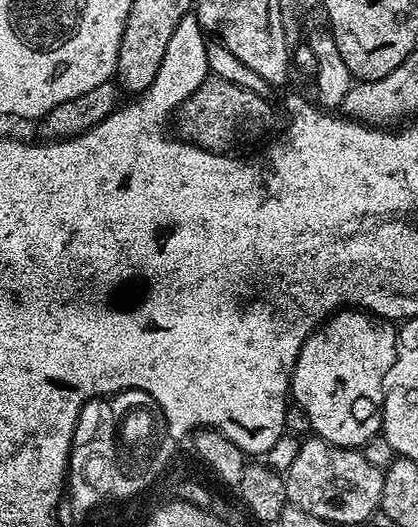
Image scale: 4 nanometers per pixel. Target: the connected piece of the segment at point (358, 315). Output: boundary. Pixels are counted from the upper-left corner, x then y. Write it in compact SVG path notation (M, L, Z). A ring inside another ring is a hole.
M343 309L330 316L313 331L300 349L290 377L292 399L311 422L311 432L317 438L337 447L361 449L372 436L382 429L382 401L384 375L397 355L398 332L389 319L375 317L361 309Z

